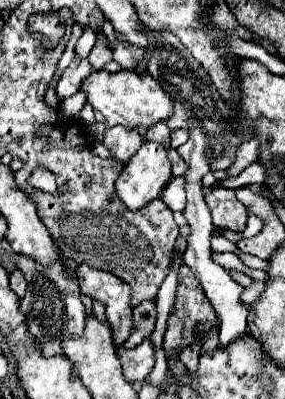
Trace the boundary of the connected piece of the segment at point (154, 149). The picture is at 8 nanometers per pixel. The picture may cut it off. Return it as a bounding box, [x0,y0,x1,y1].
[116,143,170,211]

